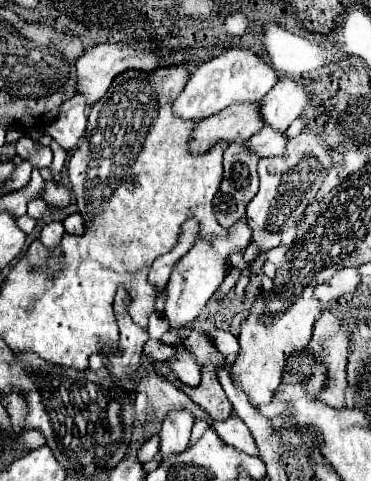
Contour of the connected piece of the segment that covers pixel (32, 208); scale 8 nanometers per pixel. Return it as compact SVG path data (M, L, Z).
M36 198L36 200L32 200L32 202L28 204L28 214L30 214L34 220L38 220L38 218L46 212L46 208L48 208L48 204L46 204L42 198Z

